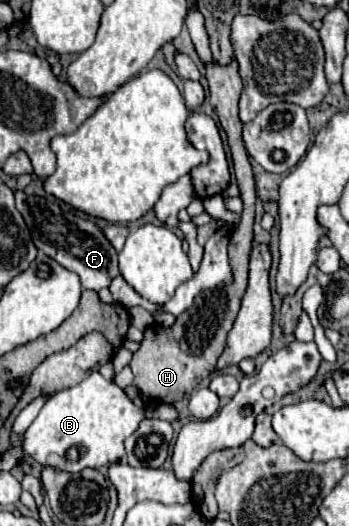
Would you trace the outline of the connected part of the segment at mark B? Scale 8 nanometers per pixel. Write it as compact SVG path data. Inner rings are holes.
M93 372L81 384L61 390L45 402L39 416L25 432L23 452L35 458L39 464L55 466L57 470L81 472L83 468L101 468L121 460L125 454L125 438L139 428L143 418L145 412L129 400L125 390L119 388L115 380L107 380L99 372ZM71 446L79 450L77 462L67 460L67 450Z

